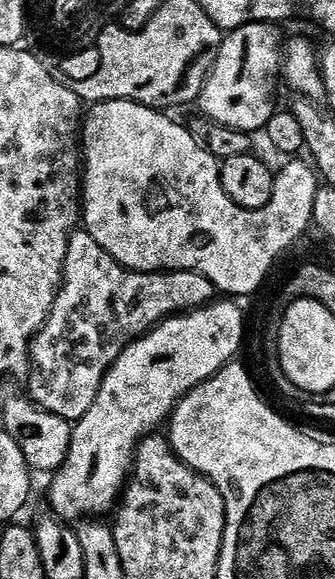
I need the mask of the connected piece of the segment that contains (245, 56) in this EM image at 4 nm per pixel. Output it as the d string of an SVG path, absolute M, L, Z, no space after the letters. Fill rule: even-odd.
M271 23L233 28L223 37L220 55L200 91L199 111L215 124L252 133L265 129L274 113L272 99L282 76L282 39ZM224 60L236 60L227 64Z

